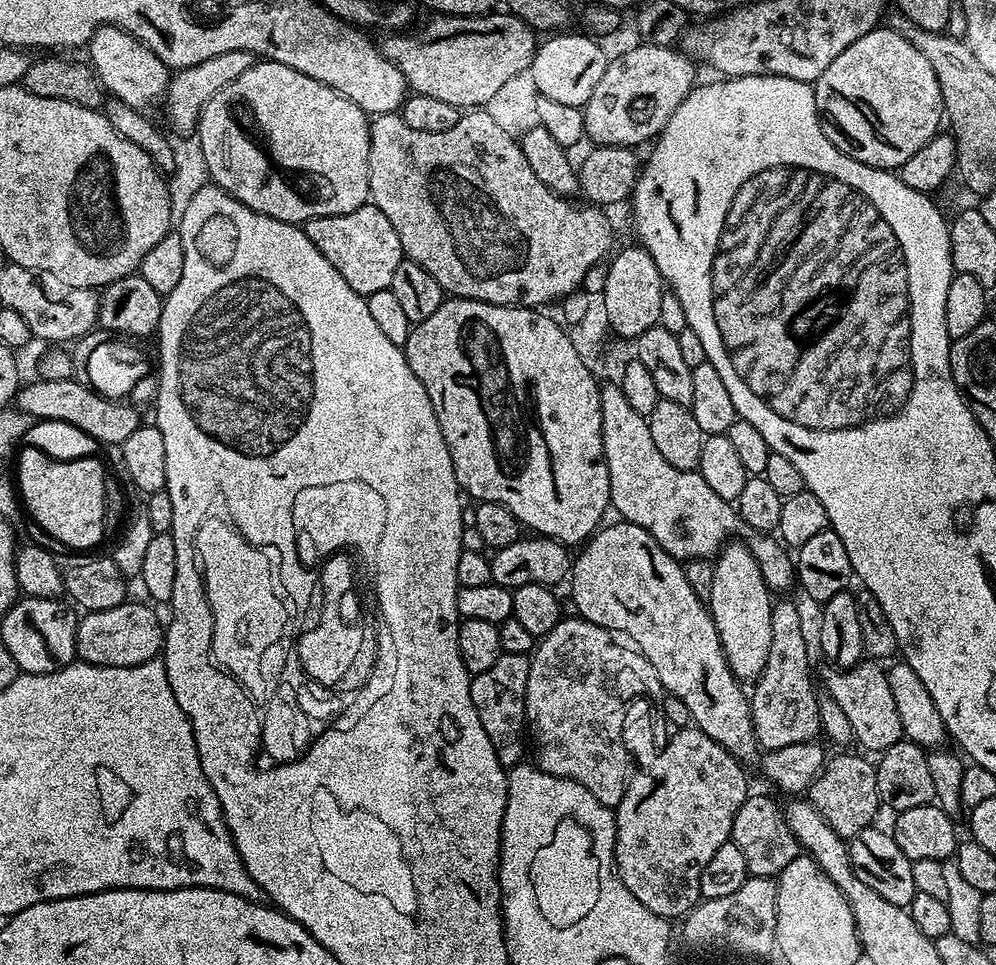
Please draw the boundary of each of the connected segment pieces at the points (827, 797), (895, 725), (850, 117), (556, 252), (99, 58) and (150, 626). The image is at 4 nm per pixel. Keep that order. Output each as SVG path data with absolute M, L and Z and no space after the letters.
M852 750L841 751L844 753L833 760L831 757L806 793L818 814L826 820L826 826L845 838L857 836L863 828L873 827L875 820L872 819L882 811L875 763L871 759L868 761L867 755L855 756L848 751Z
M861 662L853 668L829 671L824 684L827 695L838 702L838 707L846 713L850 721L855 743L861 744L864 749L872 754L879 754L905 739L902 730L902 718L898 718L898 705L894 703L894 693L890 690L888 673L879 663Z
M877 26L870 34L862 34L858 42L846 46L846 50L842 50L842 54L838 54L826 70L822 70L820 77L814 81L814 87L816 110L824 123L826 138L830 138L838 150L866 166L900 169L941 131L945 119L942 90L938 86L934 66L930 66L926 54L922 54L918 46L902 38L902 34L890 26Z
M398 114L375 117L371 121L372 141L370 142L370 166L368 167L368 194L371 203L375 204L386 218L390 218L390 226L394 226L398 234L398 242L402 242L402 250L407 259L418 262L426 274L434 277L434 282L442 286L445 293L462 300L485 300L488 304L507 304L509 306L544 306L547 300L563 301L571 297L581 287L580 284L588 276L588 268L596 264L604 256L604 252L611 253L612 248L612 224L604 220L603 211L592 206L580 208L576 202L566 202L565 197L557 196L554 190L550 190L525 164L522 150L517 141L502 132L491 118L485 114L479 116L461 115L459 124L450 126L450 130L430 134L429 132L412 132L410 126L404 124L404 120Z
M101 24L88 39L87 59L97 78L104 86L105 93L126 102L126 106L148 110L152 103L159 101L168 91L170 70L141 40L134 38L125 28L113 24Z
M125 602L110 610L84 612L76 625L76 655L83 663L94 666L136 668L142 662L157 659L164 646L165 625L153 605Z

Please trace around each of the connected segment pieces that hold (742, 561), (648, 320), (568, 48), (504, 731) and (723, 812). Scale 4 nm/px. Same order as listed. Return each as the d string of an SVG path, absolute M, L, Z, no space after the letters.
M726 543L715 557L714 582L706 607L712 614L730 670L741 682L755 682L766 666L766 654L770 654L770 614L774 596L762 578L751 547L747 543L734 543Z
M633 246L633 248L624 248L620 253L618 252L611 257L613 258L612 265L604 276L602 297L606 306L609 329L613 333L616 331L618 335L625 336L628 342L632 342L636 337L646 334L646 330L659 324L662 294L666 290L666 281L660 277L654 258L650 258L645 248Z
M567 32L549 35L545 39L548 41L545 44L543 41L537 47L530 71L539 95L554 102L563 102L566 106L583 108L590 94L594 94L594 86L602 82L602 74L606 70L610 56L596 45L599 43L591 35L579 36L576 32Z
M505 652L490 666L490 670L482 670L472 676L470 698L474 702L474 710L478 710L478 718L482 718L482 730L486 730L490 742L494 742L494 750L498 754L498 762L505 766L521 763L524 756L524 736L526 740L526 682L530 678L530 660L522 654Z
M695 726L687 727L682 729L681 732L674 733L669 738L668 745L665 748L663 745L657 751L656 757L652 759L652 765L648 770L637 772L635 776L629 779L626 790L622 794L622 802L614 809L616 817L616 872L620 875L620 881L626 886L626 890L630 890L630 894L634 894L634 898L638 898L638 902L642 902L642 906L646 906L646 910L665 918L683 917L700 903L702 899L700 894L702 870L706 867L706 862L710 862L710 858L714 858L718 846L729 843L734 826L734 814L738 814L742 802L747 800L750 795L748 780L744 777L745 765L736 757L731 756L718 742L714 742L714 738L710 738L705 732L701 732L699 728Z

